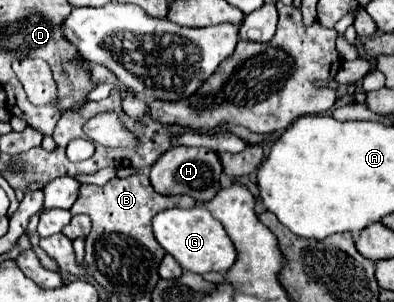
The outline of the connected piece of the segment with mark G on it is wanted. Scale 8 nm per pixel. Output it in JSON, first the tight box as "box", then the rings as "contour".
{"box":[153,204,237,274],"contour":[[[201,204],[195,208],[183,210],[183,208],[171,208],[165,212],[159,212],[153,218],[153,234],[157,242],[181,264],[183,270],[205,274],[205,272],[225,272],[235,264],[237,252],[233,248],[233,242],[229,240],[223,224],[215,220]]]}

